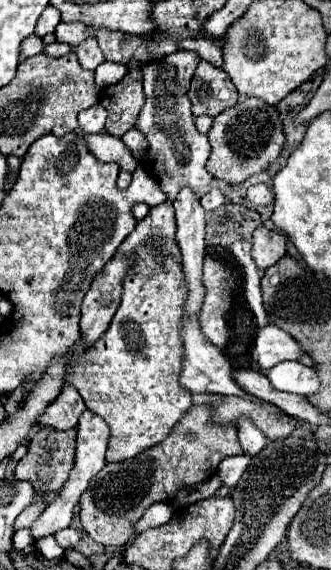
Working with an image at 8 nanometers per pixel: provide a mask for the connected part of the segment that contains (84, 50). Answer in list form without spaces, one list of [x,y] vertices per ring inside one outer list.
[[[88,38],[78,46],[78,57],[80,63],[85,63],[82,67],[87,70],[95,70],[105,60],[95,38]]]

